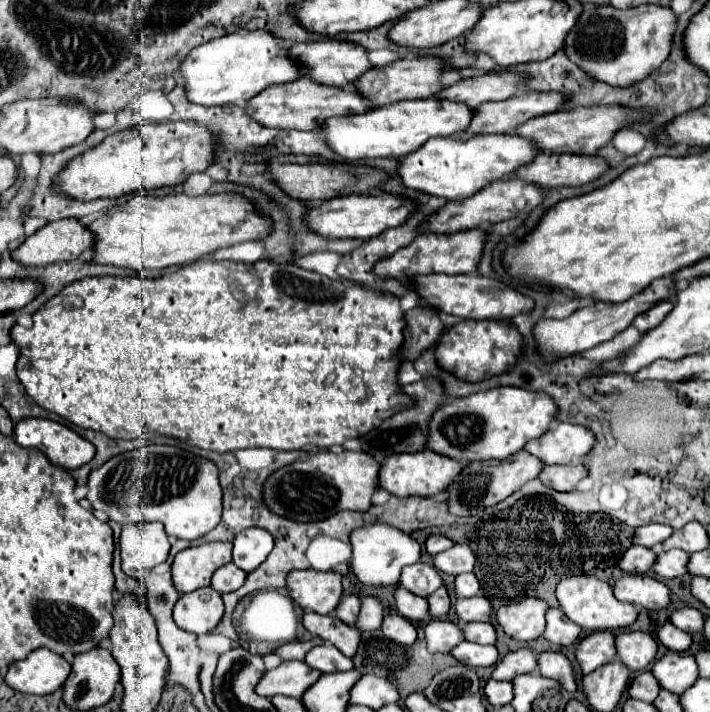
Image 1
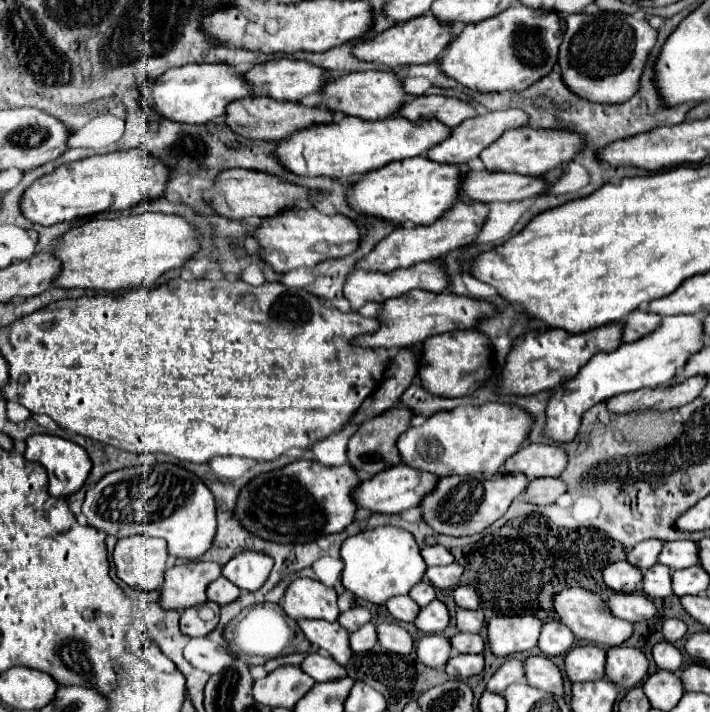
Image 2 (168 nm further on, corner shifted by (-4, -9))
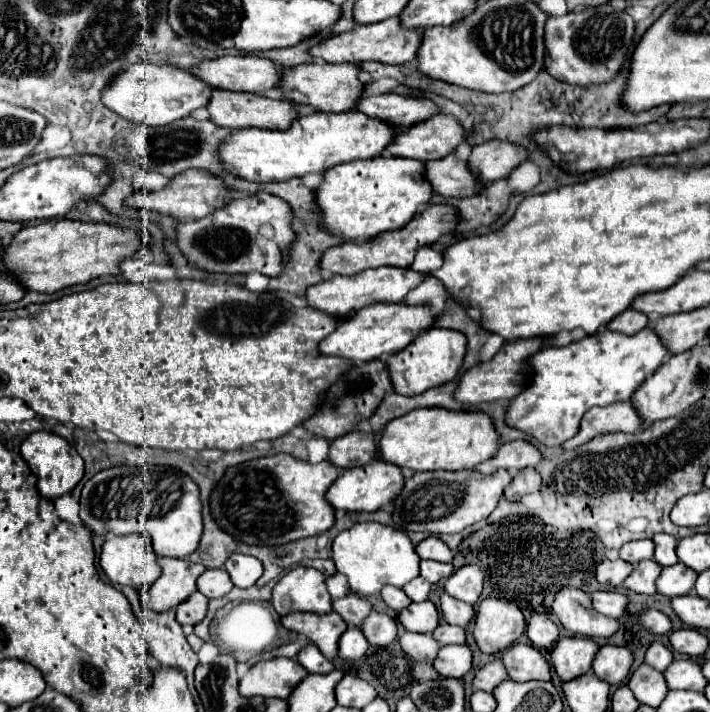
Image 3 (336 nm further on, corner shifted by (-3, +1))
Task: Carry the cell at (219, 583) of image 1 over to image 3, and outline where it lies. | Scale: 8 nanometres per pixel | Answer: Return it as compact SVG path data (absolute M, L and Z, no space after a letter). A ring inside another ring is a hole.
M223 568L205 570L197 580L197 590L203 592L207 598L223 598L231 588L233 588L233 582Z

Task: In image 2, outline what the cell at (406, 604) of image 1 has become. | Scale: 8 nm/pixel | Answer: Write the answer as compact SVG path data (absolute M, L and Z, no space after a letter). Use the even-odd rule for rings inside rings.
M392 596L386 600L386 608L398 622L414 622L420 612L420 606L410 596Z

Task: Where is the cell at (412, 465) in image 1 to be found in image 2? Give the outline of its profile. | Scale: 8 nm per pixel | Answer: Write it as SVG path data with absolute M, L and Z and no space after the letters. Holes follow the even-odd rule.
M398 464L398 466L392 466L388 470L382 470L374 478L362 480L358 484L358 488L352 492L352 500L356 502L358 508L366 508L370 512L400 514L402 510L408 510L408 508L414 508L416 504L420 504L424 494L432 492L434 486L436 486L434 474L424 474L420 470L412 470L410 466Z

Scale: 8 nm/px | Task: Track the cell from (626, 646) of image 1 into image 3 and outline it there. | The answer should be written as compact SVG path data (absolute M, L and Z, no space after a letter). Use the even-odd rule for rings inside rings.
M601 646L595 660L593 672L607 684L619 684L631 674L633 652L623 646Z

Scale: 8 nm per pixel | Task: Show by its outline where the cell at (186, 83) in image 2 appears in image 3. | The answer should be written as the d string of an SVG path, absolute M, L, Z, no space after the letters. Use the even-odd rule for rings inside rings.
M137 62L111 80L111 84L103 90L103 102L107 108L127 120L147 126L165 126L189 116L197 108L207 106L213 90L213 86L199 80L193 72L185 68L173 64L153 66L149 62Z

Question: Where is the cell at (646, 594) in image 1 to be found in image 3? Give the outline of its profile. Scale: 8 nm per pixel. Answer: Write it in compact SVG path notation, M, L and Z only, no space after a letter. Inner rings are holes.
M611 590L595 592L595 594L591 594L591 598L593 598L593 608L611 618L623 616L623 612L627 610L627 604L629 604L629 598L625 594L611 592Z

